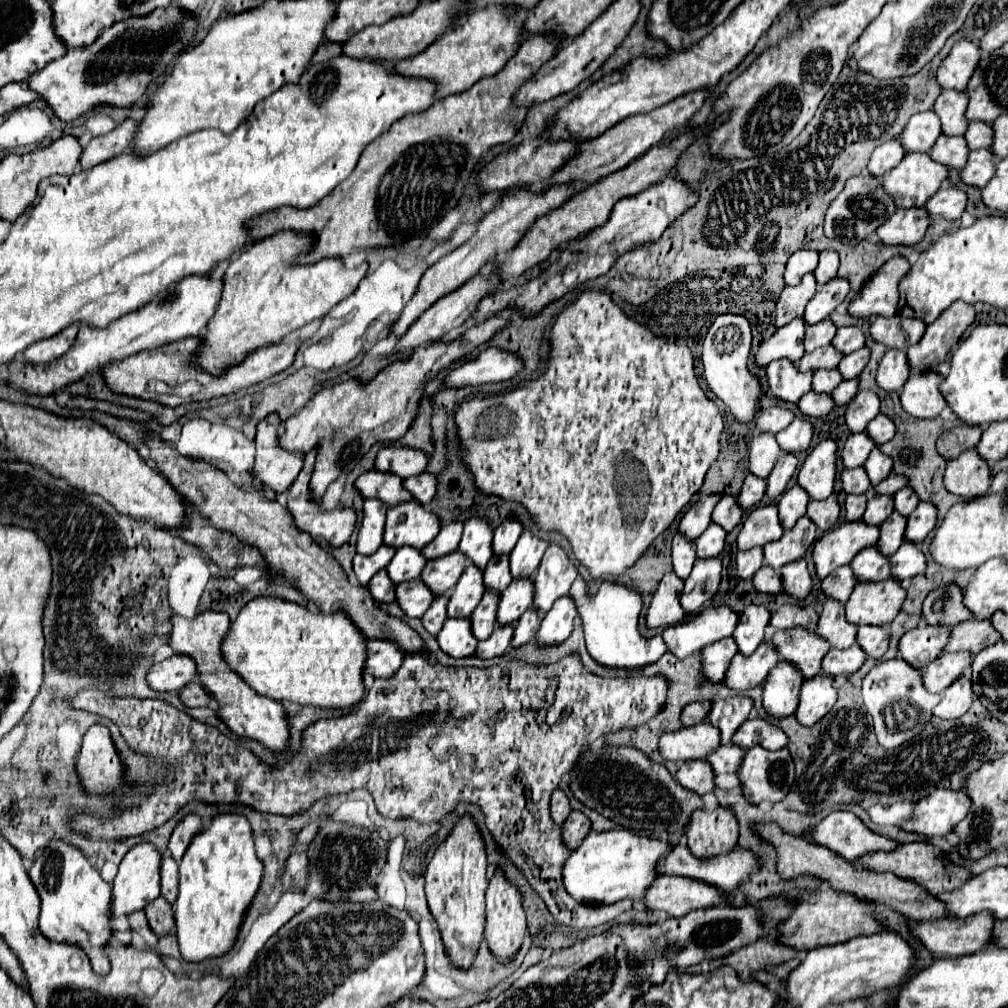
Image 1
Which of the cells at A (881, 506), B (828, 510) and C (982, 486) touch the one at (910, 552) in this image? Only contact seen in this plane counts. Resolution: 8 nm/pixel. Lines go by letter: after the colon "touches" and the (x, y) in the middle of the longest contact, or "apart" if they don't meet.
A: apart
B: apart
C: apart

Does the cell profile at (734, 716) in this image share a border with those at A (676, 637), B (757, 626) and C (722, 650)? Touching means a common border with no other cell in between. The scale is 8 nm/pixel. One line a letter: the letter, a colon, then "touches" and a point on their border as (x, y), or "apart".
A: apart
B: apart
C: apart

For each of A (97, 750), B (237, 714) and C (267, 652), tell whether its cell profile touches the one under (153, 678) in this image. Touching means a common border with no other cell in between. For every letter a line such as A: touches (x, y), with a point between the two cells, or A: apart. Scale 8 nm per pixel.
A: apart
B: touches (193, 662)
C: apart

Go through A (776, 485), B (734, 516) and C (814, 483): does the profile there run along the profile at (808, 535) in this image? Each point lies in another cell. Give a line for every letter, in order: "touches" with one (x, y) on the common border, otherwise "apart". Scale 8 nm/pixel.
A: apart
B: apart
C: apart

